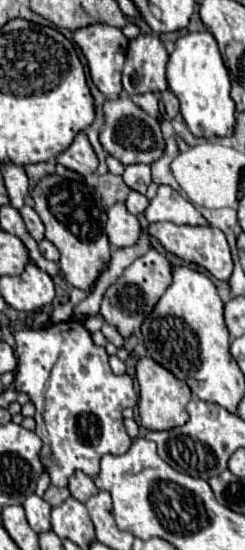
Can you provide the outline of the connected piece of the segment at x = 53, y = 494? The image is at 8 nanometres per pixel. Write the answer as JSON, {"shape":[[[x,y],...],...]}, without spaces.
{"shape":[[[50,486],[46,492],[44,492],[44,500],[50,504],[50,506],[56,506],[56,504],[62,504],[64,502],[64,498],[68,498],[70,496],[70,491],[67,487],[60,488],[56,486]]]}

